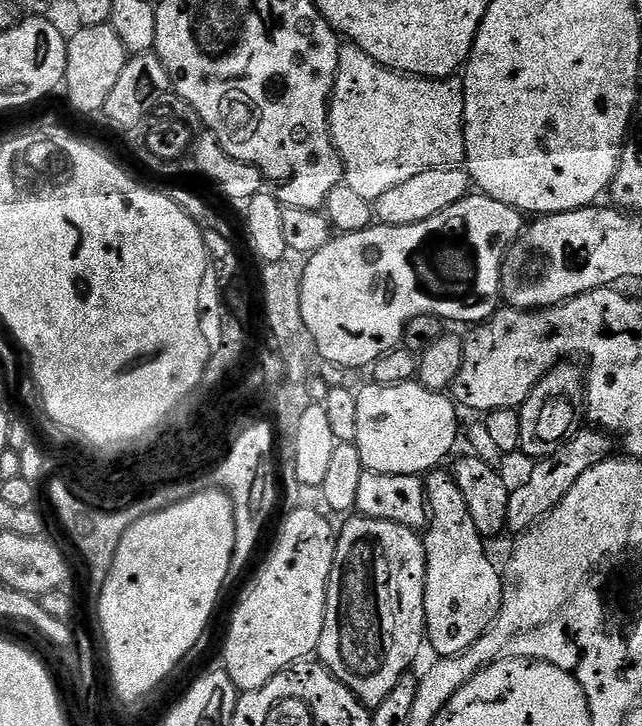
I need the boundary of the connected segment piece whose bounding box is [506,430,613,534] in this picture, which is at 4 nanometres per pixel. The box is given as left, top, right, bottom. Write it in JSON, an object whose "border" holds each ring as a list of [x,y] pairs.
{"border":[[[591,430],[592,432],[577,431],[571,440],[566,441],[554,454],[537,459],[532,468],[532,473],[528,476],[525,484],[520,484],[511,489],[508,493],[508,505],[506,506],[506,518],[508,519],[507,531],[509,533],[523,534],[544,519],[549,512],[552,512],[570,494],[570,486],[586,474],[594,466],[598,466],[602,461],[609,459],[613,455],[613,437],[603,430]]]}

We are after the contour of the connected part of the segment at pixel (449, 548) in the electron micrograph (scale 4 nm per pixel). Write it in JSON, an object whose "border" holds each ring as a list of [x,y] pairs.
{"border":[[[444,471],[427,473],[430,519],[422,536],[426,550],[424,631],[427,647],[432,647],[440,658],[470,650],[470,646],[486,634],[500,613],[506,591],[495,562],[484,553],[485,537],[478,534],[478,526],[474,526],[474,518],[470,518],[470,510],[466,510],[462,490],[458,490],[453,473]]]}

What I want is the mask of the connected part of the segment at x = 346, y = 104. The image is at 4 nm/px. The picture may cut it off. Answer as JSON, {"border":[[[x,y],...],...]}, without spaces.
{"border":[[[351,42],[340,45],[338,54],[338,70],[332,87],[332,98],[328,101],[328,129],[332,135],[334,146],[344,163],[344,183],[350,186],[361,198],[375,202],[386,194],[393,186],[414,178],[414,174],[426,174],[426,170],[442,170],[443,168],[458,168],[464,162],[464,85],[459,79],[433,80],[427,76],[406,76],[403,72],[393,72],[391,68],[384,68],[366,50],[362,50]]]}

